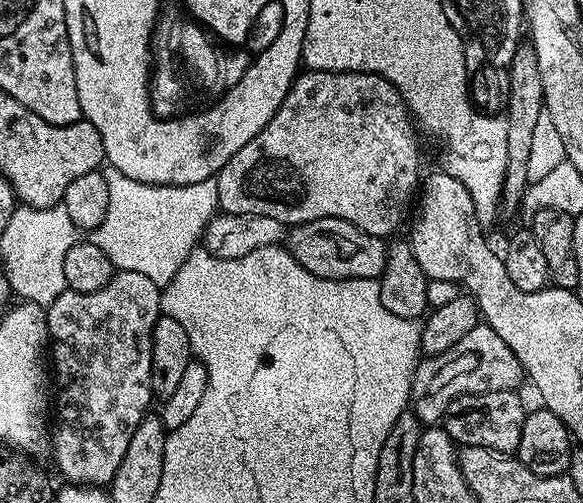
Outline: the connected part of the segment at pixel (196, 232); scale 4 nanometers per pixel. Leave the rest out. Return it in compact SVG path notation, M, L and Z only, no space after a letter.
M122 175L110 182L107 217L91 233L91 242L111 257L117 271L143 273L163 289L179 273L218 209L215 177L192 185L155 185Z

